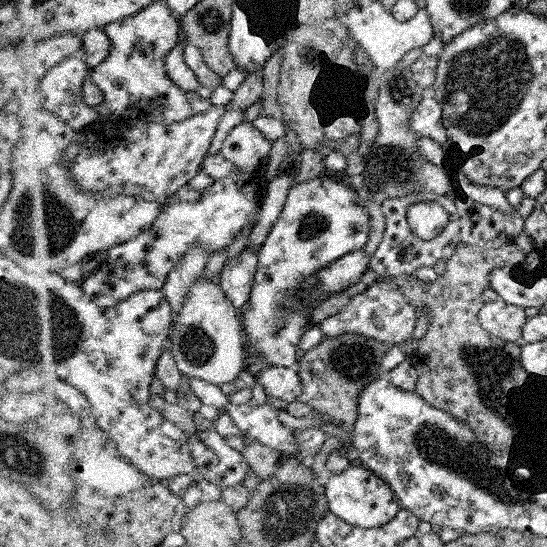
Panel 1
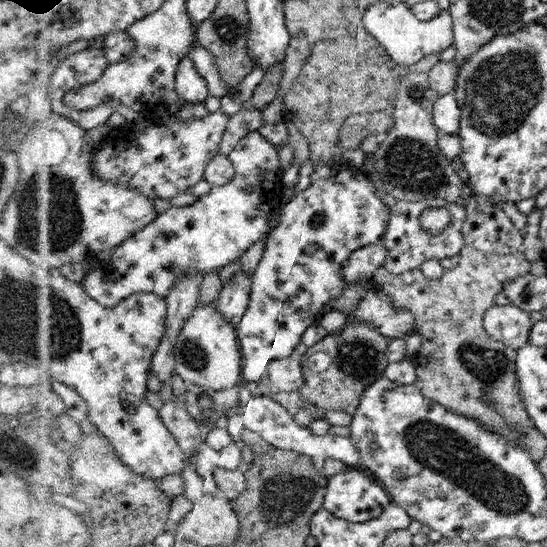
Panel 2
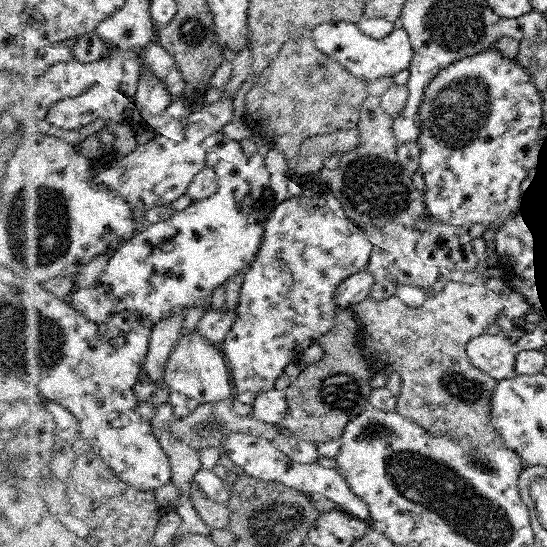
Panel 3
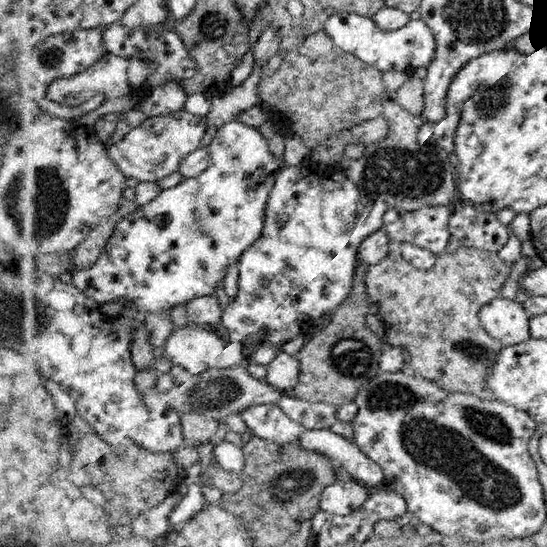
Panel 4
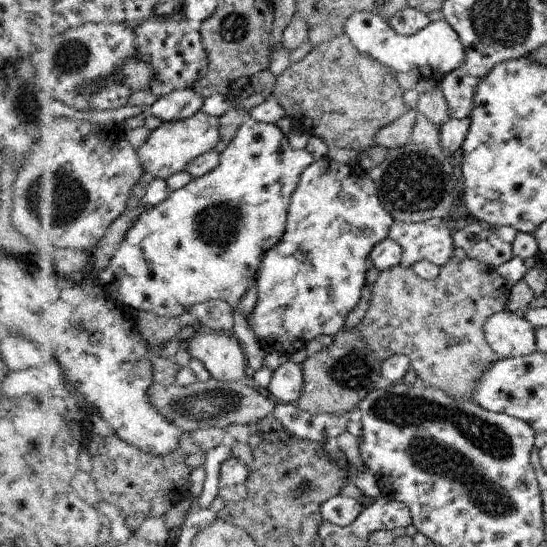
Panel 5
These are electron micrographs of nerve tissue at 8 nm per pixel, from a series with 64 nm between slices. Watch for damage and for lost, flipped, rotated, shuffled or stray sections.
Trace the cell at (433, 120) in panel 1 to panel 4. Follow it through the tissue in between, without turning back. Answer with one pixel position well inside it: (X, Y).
(471, 12)

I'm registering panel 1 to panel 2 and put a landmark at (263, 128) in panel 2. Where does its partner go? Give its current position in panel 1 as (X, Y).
(252, 119)

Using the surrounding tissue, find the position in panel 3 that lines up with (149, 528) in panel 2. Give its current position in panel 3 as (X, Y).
(139, 544)

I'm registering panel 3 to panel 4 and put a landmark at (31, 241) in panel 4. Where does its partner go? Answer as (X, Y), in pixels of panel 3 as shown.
(34, 264)

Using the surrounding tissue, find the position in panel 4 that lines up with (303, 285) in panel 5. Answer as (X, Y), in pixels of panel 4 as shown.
(285, 285)

